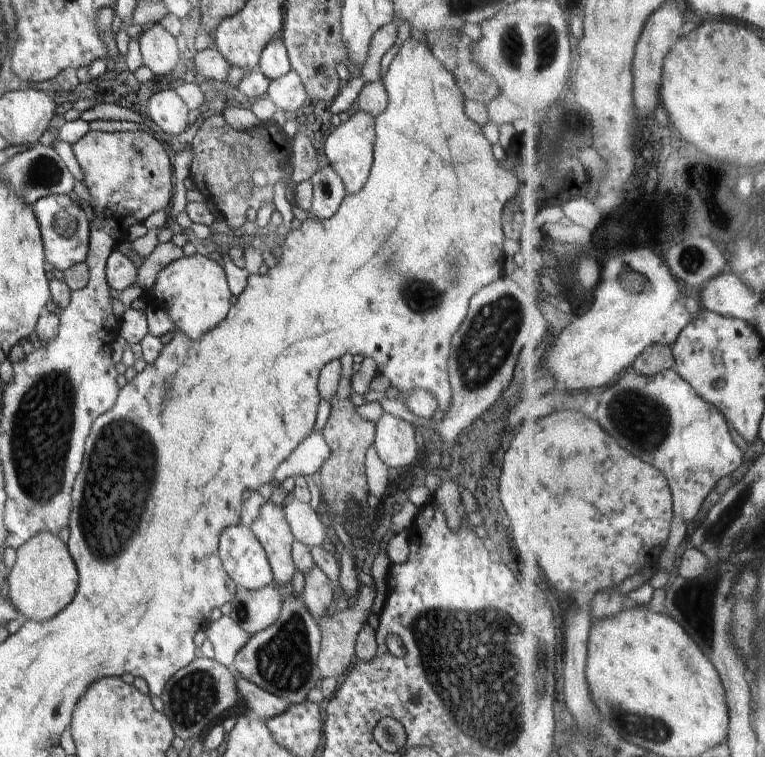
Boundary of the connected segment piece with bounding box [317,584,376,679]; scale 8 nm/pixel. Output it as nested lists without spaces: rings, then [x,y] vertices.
[[[363,584],[358,589],[358,602],[362,610],[340,610],[332,616],[323,615],[317,622],[321,631],[321,646],[317,655],[318,671],[323,679],[328,677],[339,677],[351,664],[356,662],[355,641],[365,621],[370,619],[371,608],[374,603],[376,588],[367,587]]]

